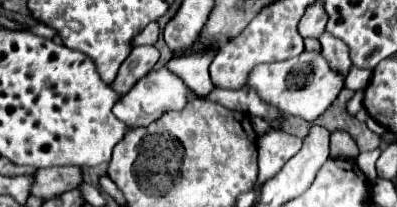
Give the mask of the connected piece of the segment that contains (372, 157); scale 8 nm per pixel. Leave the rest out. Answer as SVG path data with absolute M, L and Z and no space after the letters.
M377 149L369 152L362 152L356 158L356 164L365 173L365 176L369 181L373 181L377 178L376 161L381 154L381 149Z

